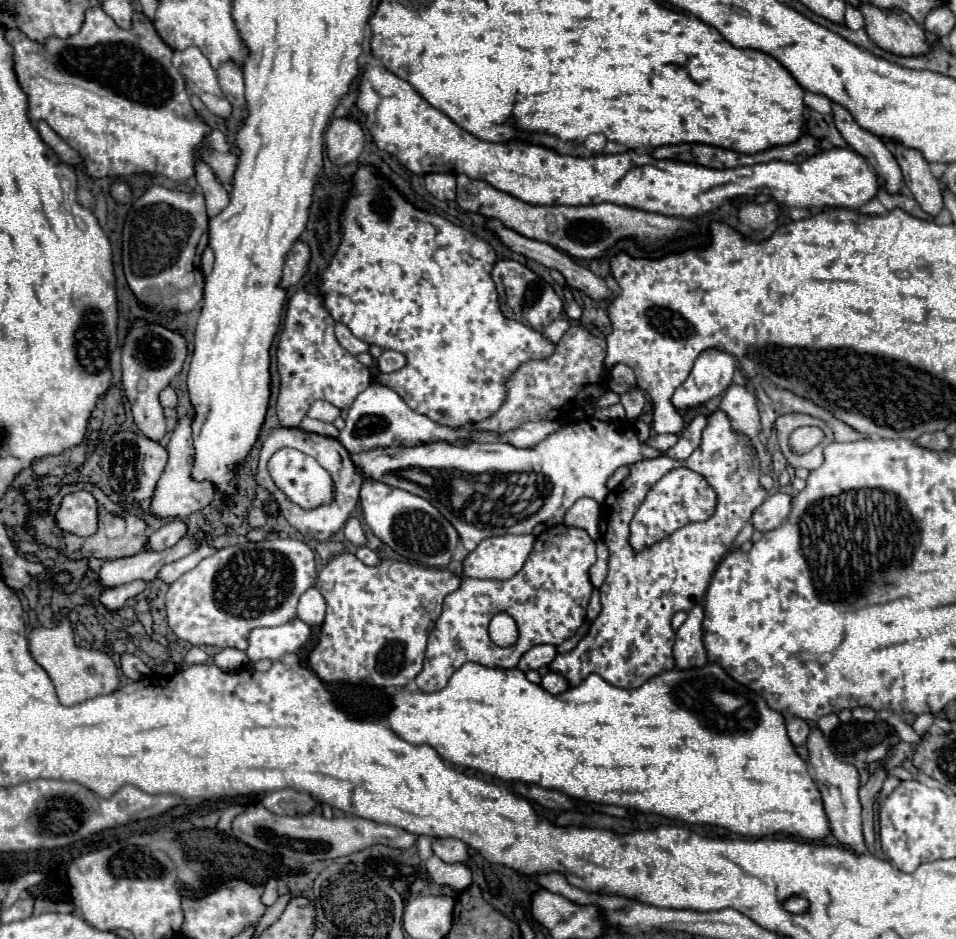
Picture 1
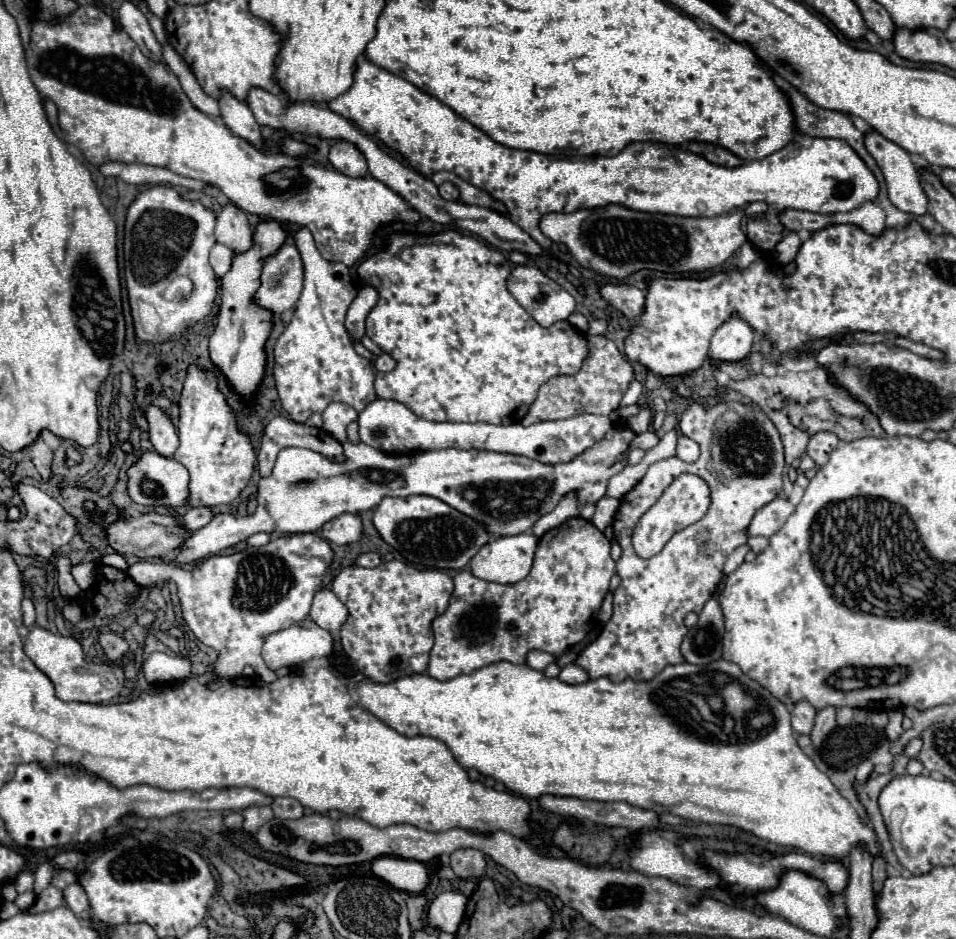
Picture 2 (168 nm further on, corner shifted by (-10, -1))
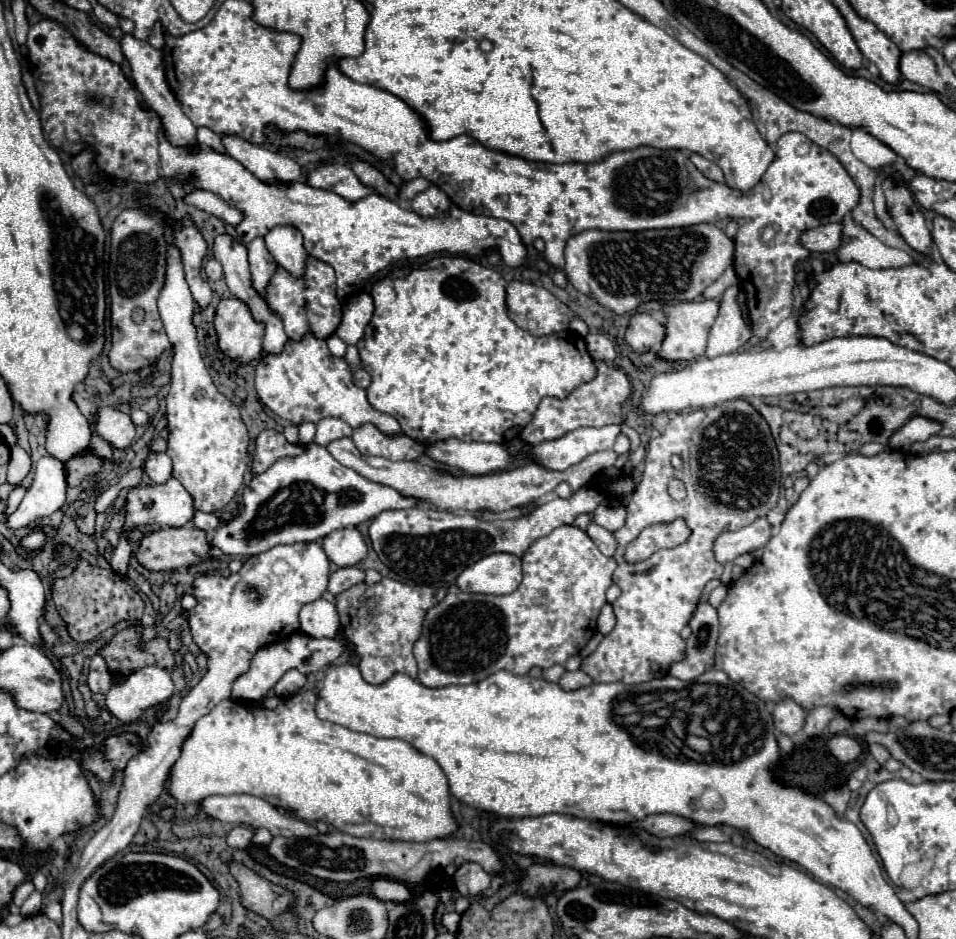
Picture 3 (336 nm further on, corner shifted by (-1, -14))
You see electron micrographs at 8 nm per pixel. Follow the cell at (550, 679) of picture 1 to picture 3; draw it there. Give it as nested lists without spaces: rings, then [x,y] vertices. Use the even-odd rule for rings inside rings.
[[[575,670],[575,672],[565,672],[563,678],[559,680],[559,686],[563,690],[577,690],[577,688],[583,688],[583,686],[591,686],[593,680],[589,674],[585,674],[583,670]]]

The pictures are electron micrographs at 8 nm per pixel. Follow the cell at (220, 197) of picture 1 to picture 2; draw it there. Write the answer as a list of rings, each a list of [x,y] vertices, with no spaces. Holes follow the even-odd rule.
[[[232,203],[220,207],[216,217],[216,241],[230,247],[234,253],[242,253],[252,245],[252,225],[248,215]]]

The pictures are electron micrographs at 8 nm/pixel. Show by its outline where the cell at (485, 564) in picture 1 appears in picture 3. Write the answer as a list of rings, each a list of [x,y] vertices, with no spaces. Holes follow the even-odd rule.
[[[489,554],[467,566],[457,586],[463,592],[479,594],[511,594],[521,584],[521,558],[513,554]]]

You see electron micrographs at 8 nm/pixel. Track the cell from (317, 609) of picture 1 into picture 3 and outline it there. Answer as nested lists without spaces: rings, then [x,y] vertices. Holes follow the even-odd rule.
[[[325,598],[305,604],[299,612],[299,622],[301,630],[313,638],[333,638],[339,632],[339,614],[335,604]]]

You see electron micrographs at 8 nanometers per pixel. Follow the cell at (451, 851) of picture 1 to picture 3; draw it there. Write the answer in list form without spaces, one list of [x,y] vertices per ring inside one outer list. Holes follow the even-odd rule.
[[[465,862],[465,864],[459,866],[459,870],[457,870],[453,882],[455,882],[455,890],[457,890],[461,896],[469,898],[469,896],[477,896],[477,894],[481,894],[485,888],[489,888],[491,876],[489,876],[479,864],[475,864],[475,862]]]

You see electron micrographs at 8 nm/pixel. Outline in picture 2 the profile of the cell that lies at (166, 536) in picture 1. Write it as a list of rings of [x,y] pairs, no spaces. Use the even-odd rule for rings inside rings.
[[[190,507],[186,511],[186,515],[180,519],[180,525],[186,529],[186,531],[198,531],[202,529],[204,525],[208,525],[212,521],[212,511],[206,509],[206,507]]]

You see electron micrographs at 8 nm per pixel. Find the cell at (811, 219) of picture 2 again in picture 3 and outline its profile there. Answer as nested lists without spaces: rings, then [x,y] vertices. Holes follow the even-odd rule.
[[[823,224],[817,226],[801,236],[801,244],[809,248],[811,252],[833,252],[841,246],[841,236],[843,236],[843,224]]]

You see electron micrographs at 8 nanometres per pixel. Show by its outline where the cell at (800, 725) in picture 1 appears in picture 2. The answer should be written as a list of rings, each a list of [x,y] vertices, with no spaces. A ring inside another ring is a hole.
[[[800,701],[794,705],[792,709],[792,729],[800,735],[810,735],[812,727],[814,727],[814,719],[816,719],[816,709],[806,703],[806,701]]]

